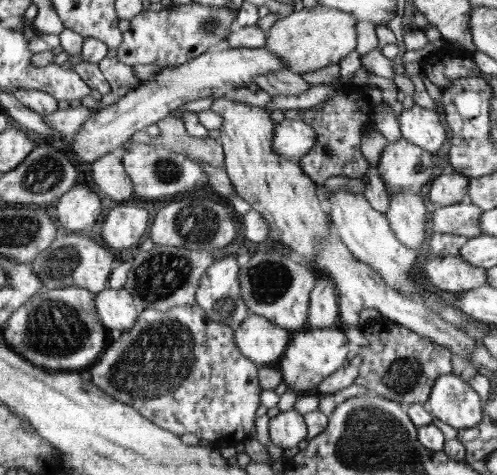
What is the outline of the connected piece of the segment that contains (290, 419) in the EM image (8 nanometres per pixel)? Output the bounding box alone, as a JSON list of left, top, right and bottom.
[269,409,308,448]

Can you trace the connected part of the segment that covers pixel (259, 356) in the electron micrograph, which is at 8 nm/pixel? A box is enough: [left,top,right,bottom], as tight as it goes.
[236,314,289,366]

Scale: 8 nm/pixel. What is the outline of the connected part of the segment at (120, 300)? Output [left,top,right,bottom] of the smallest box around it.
[95,289,139,334]

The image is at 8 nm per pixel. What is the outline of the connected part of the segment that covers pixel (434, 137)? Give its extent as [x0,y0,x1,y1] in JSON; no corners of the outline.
[397,104,446,155]

